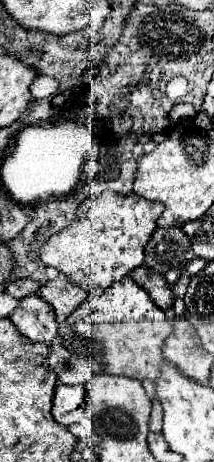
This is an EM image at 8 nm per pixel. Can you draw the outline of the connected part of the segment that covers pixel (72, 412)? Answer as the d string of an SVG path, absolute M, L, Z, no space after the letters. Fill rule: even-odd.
M57 384L55 386L55 396L53 396L53 418L59 424L75 424L83 418L85 412L85 386L65 386Z

